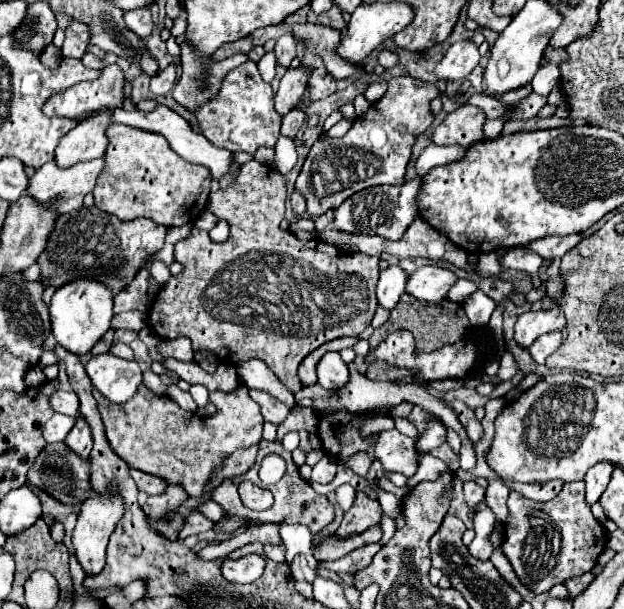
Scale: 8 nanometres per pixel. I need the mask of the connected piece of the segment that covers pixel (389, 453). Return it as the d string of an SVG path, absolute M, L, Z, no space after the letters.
M397 429L381 431L375 441L375 457L383 463L385 471L397 471L413 477L415 467L415 441L399 433Z

